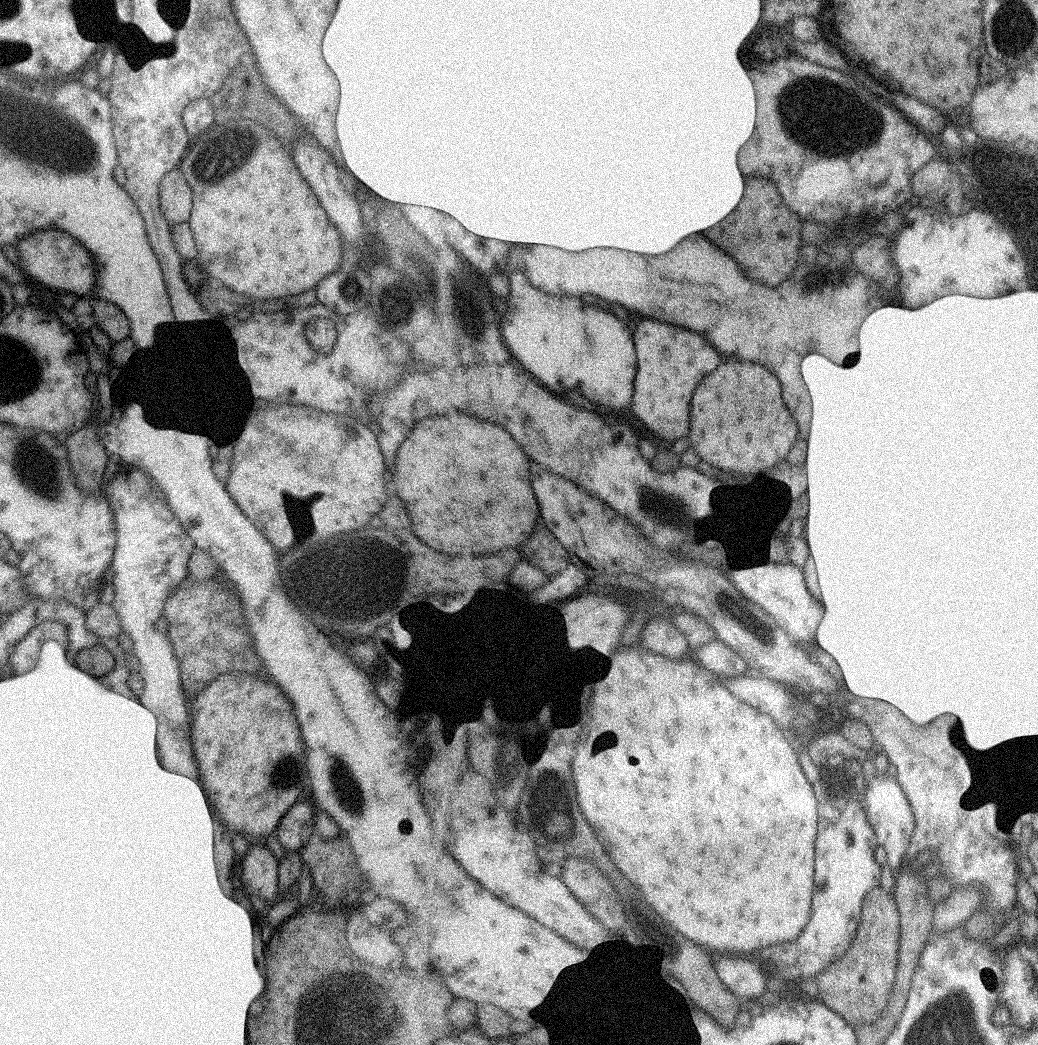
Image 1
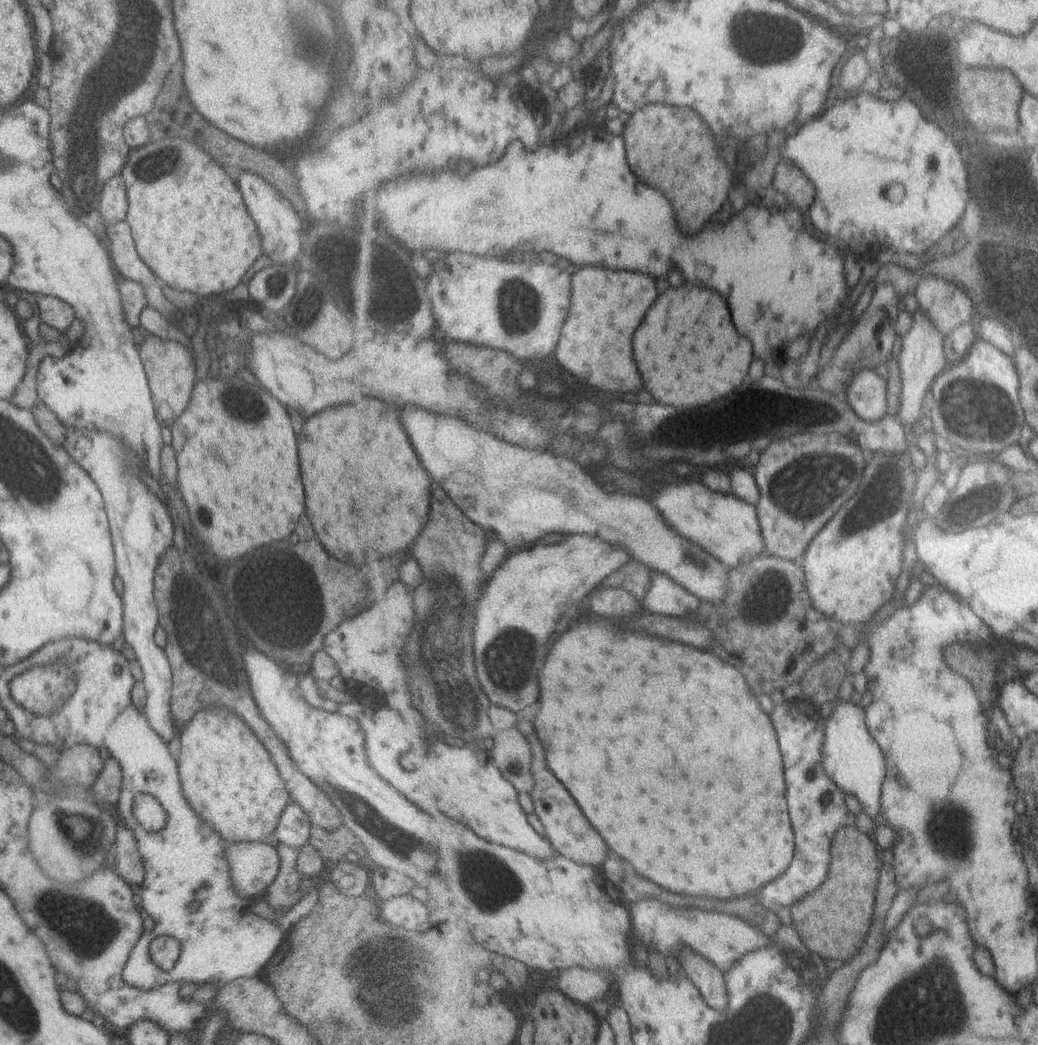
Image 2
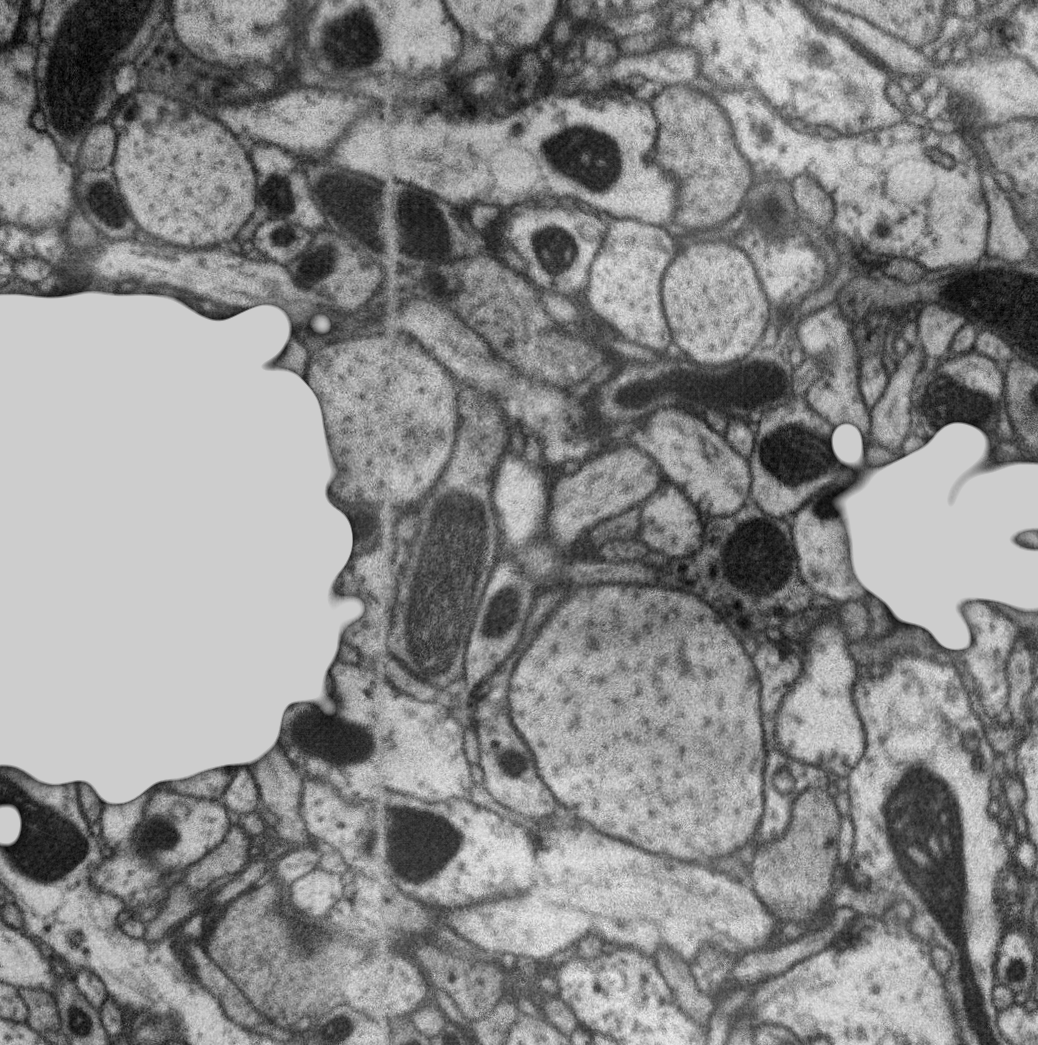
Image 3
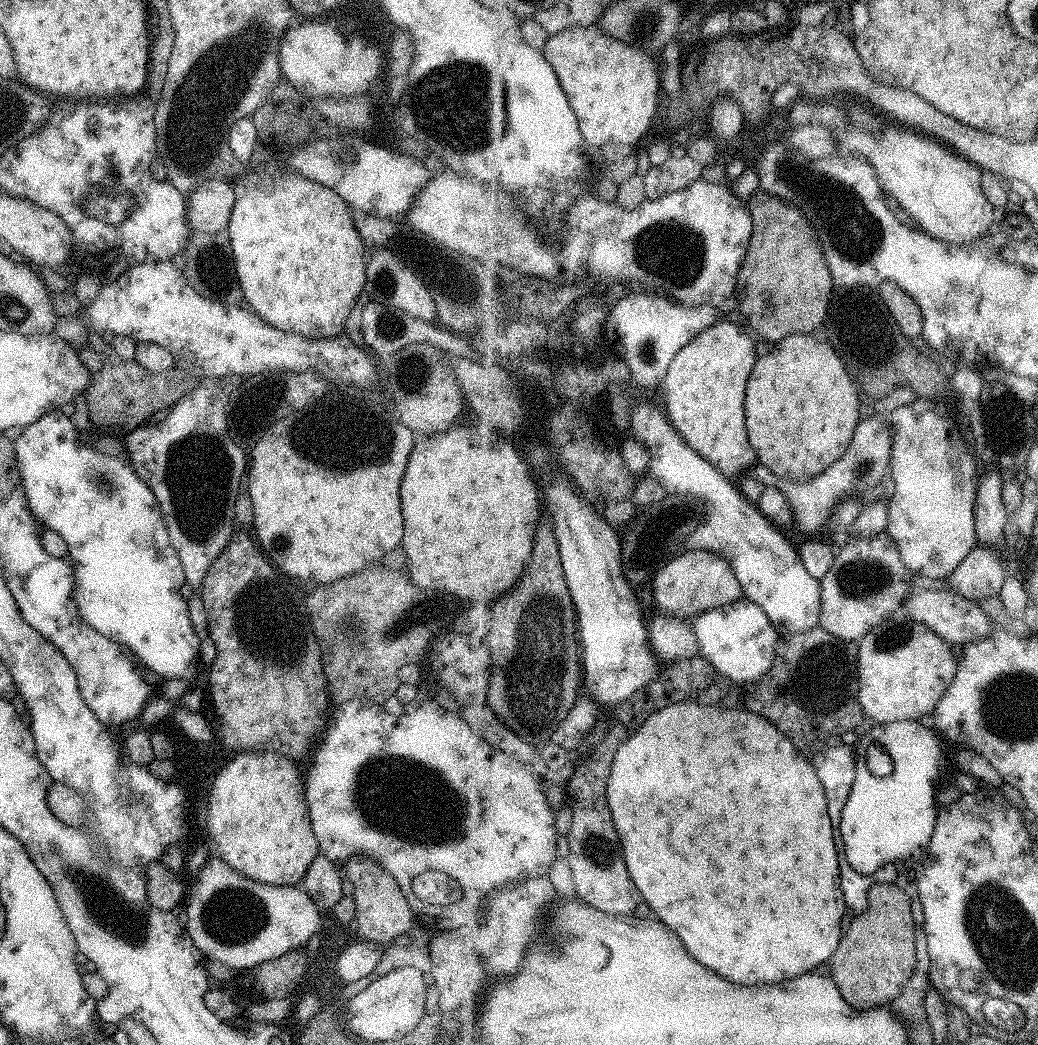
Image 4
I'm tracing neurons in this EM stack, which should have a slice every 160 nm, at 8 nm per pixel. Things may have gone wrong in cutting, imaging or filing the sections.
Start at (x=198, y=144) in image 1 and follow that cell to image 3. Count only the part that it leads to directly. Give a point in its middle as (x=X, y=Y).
(x=186, y=182)

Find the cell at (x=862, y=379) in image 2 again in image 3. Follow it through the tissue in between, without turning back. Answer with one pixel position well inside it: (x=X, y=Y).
(x=873, y=380)

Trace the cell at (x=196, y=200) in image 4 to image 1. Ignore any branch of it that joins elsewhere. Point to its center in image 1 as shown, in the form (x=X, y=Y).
(x=175, y=195)

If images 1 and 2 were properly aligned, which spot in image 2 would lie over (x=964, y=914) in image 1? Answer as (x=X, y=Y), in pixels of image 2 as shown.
(x=950, y=853)

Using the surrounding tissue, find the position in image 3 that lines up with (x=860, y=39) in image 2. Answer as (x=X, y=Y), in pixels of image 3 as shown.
(x=906, y=68)

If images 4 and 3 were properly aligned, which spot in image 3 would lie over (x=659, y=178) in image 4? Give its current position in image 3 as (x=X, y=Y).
(x=558, y=94)

